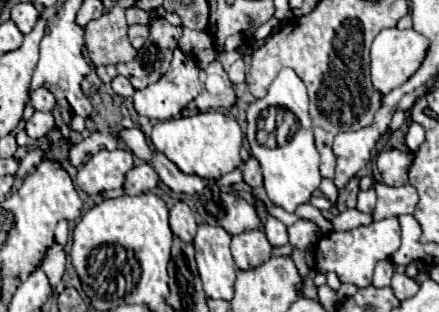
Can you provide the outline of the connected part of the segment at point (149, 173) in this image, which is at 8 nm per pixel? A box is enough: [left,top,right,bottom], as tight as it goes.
[123,163,159,195]

